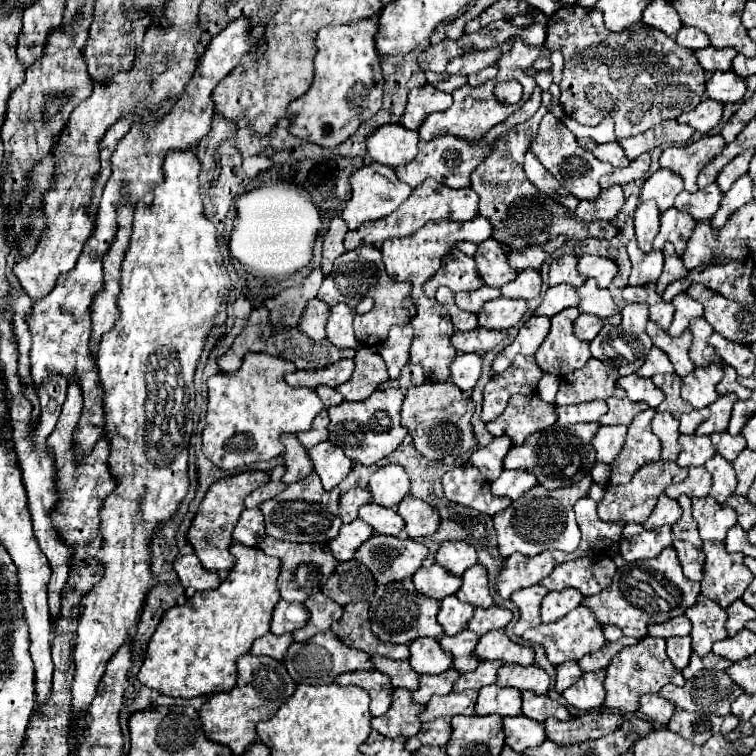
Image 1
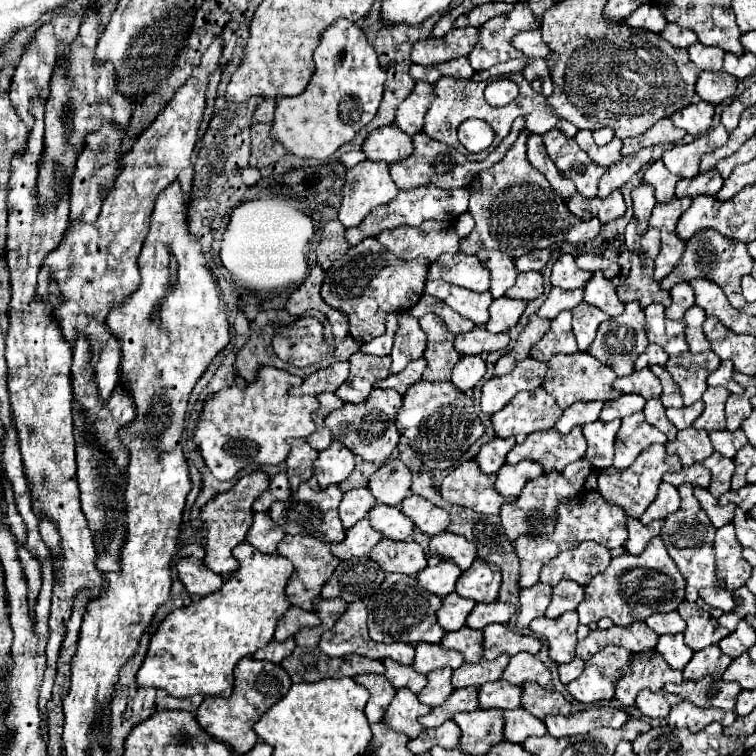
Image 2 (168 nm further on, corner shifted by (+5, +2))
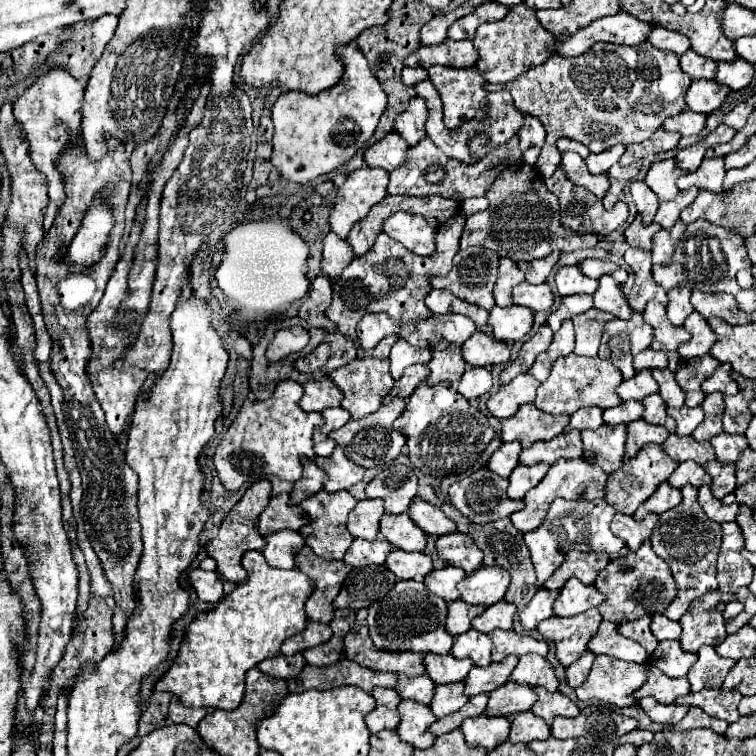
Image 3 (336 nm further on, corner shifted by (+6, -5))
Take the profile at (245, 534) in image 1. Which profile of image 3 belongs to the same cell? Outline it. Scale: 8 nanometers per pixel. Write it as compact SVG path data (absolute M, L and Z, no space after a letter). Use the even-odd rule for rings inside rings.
M278 530L266 534L262 554L272 568L294 568L294 554L304 546L304 538L294 530Z

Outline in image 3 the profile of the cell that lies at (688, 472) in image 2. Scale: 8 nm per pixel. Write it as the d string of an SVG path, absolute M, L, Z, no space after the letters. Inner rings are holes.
M688 460L688 462L682 462L682 464L674 470L674 474L668 478L668 484L670 484L672 488L682 488L682 486L686 486L686 484L692 484L692 486L700 488L700 486L704 486L704 484L710 484L710 480L712 480L712 478L708 476L708 472L706 472L700 464Z

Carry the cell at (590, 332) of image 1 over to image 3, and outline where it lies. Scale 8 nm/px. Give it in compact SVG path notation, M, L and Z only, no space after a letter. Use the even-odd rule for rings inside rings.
M590 308L588 312L572 316L574 332L576 332L574 354L578 354L578 356L596 356L604 324L612 318L614 318L612 314L600 312L596 308Z

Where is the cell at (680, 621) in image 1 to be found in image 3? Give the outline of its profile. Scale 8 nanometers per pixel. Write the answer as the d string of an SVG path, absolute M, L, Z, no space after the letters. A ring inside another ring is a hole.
M664 614L652 616L650 628L652 628L652 634L658 640L678 640L680 638L680 632L682 632L680 624L674 622L674 620L670 620L670 618L666 618Z

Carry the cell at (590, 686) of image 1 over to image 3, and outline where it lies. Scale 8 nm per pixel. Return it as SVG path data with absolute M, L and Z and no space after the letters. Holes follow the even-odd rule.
M598 654L588 678L576 688L576 696L582 702L600 700L618 708L632 706L632 692L644 684L648 664L634 664Z

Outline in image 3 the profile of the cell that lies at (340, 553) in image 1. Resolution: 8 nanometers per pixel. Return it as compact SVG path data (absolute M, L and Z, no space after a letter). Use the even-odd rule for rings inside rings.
M356 538L352 542L352 546L348 548L348 552L344 554L344 562L350 566L370 566L370 564L384 564L388 552L392 550L392 546L386 540L364 540L364 538Z

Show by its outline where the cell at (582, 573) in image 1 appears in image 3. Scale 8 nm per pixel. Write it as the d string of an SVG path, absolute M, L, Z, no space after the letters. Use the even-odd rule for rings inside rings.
M572 550L564 558L562 566L556 568L556 572L544 582L544 588L548 590L560 590L566 580L578 578L584 584L594 584L598 572L610 562L610 556L606 552L580 552Z

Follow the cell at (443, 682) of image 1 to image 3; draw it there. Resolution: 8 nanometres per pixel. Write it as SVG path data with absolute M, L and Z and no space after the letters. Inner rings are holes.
M462 682L438 684L434 688L434 700L432 700L430 708L432 708L434 716L444 718L444 716L456 712L466 702L468 702L468 696L464 696L464 684Z

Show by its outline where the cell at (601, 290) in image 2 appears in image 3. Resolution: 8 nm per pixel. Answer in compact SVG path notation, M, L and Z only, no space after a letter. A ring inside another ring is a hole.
M612 276L600 278L600 286L594 292L594 308L610 312L620 320L628 320L632 316L632 310L628 308L628 302Z

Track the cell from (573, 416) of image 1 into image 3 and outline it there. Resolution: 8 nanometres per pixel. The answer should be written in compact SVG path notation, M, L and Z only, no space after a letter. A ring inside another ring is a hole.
M580 408L580 412L574 412L570 416L570 424L566 426L566 432L570 430L596 430L602 422L602 408Z

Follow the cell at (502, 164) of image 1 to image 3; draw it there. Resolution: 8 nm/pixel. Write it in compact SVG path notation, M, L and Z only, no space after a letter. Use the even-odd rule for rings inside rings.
M518 160L500 172L496 182L486 192L486 198L490 200L490 206L484 212L476 212L466 218L460 250L468 246L484 246L498 252L498 256L508 256L514 262L522 262L544 258L554 250L574 252L580 248L592 248L598 242L596 234L578 234L562 226L558 196L548 192L542 174L524 160Z

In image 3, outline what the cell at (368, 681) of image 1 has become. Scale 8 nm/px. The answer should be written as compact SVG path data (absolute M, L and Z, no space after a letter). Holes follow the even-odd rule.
M374 688L372 696L376 700L376 708L366 716L366 726L372 734L380 730L394 730L398 724L398 704L400 696L392 688Z

